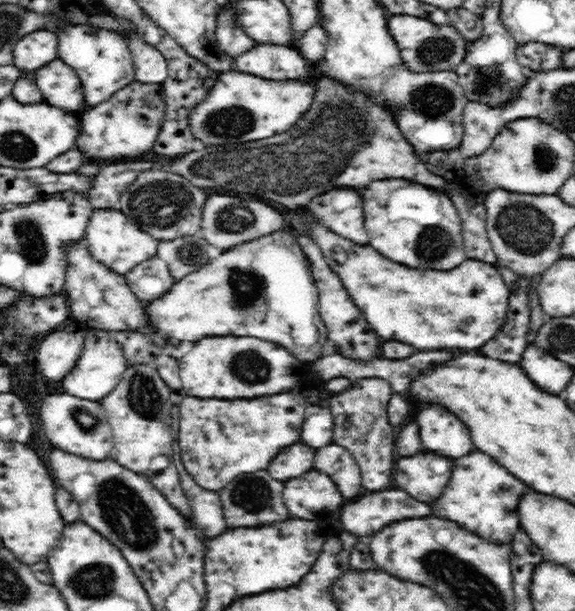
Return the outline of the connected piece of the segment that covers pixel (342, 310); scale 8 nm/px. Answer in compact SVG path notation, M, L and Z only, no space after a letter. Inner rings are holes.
M310 236L300 237L300 245L310 255L314 279L316 279L318 289L320 289L318 311L326 326L325 339L332 339L334 343L338 343L344 357L352 359L366 357L366 359L370 359L372 355L378 353L378 337L370 329L370 325L366 323L362 310L356 307L356 303L350 297L350 290L346 288L344 280L338 275L338 270L334 270L334 267L330 266L329 260L324 259L324 250L322 250L320 244L314 238Z

